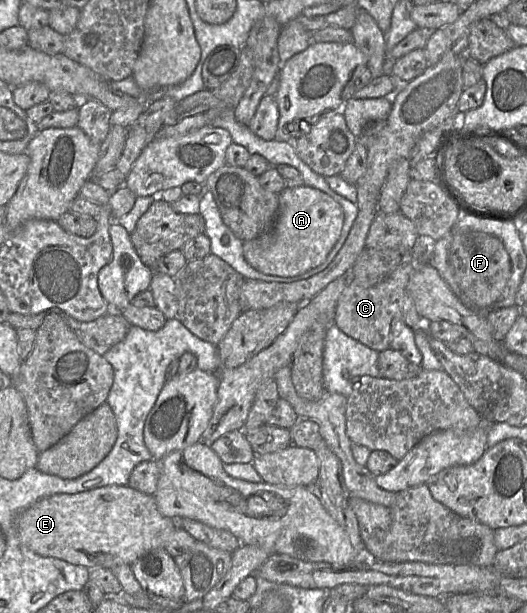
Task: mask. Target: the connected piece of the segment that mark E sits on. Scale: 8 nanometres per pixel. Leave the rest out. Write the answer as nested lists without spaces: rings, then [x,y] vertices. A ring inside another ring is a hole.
[[[108,485],[75,494],[42,498],[16,519],[21,543],[43,557],[54,557],[87,568],[115,569],[131,565],[150,550],[163,548],[178,521],[163,516],[154,495],[129,485]]]

